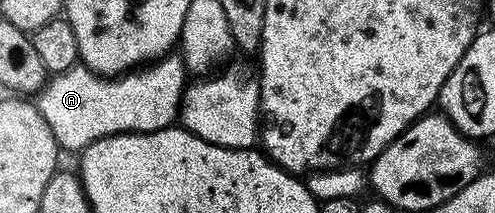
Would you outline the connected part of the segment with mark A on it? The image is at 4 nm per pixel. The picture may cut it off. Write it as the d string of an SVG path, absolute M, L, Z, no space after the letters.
M169 55L128 74L115 78L100 77L83 65L75 65L64 73L55 74L42 88L36 99L36 106L50 129L54 132L57 144L63 150L84 149L98 138L118 133L151 133L154 130L169 128L179 116L179 109L188 72L183 59L178 55Z

